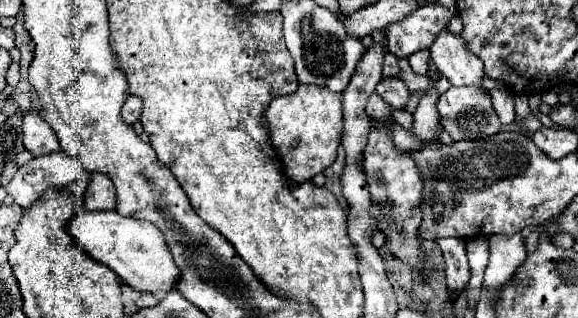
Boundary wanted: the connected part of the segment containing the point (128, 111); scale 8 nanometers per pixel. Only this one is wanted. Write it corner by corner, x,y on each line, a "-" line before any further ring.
127,95
123,107
121,107
121,117
125,123
133,125
139,117
141,117
141,111
143,111
143,99
139,99
137,95

